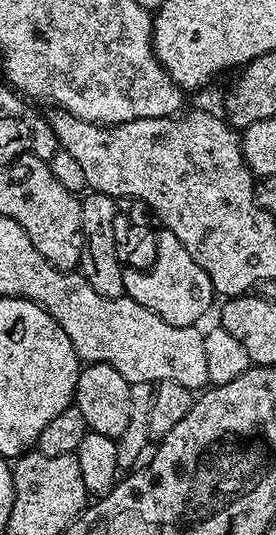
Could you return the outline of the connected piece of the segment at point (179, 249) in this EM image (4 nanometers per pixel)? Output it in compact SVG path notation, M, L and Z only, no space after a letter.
M165 231L158 233L156 263L152 263L150 269L123 268L122 278L125 296L140 303L140 307L148 307L148 311L176 327L197 326L198 320L209 311L210 304L216 301L212 279L208 279L204 267L184 251L184 243L180 243L176 235Z

